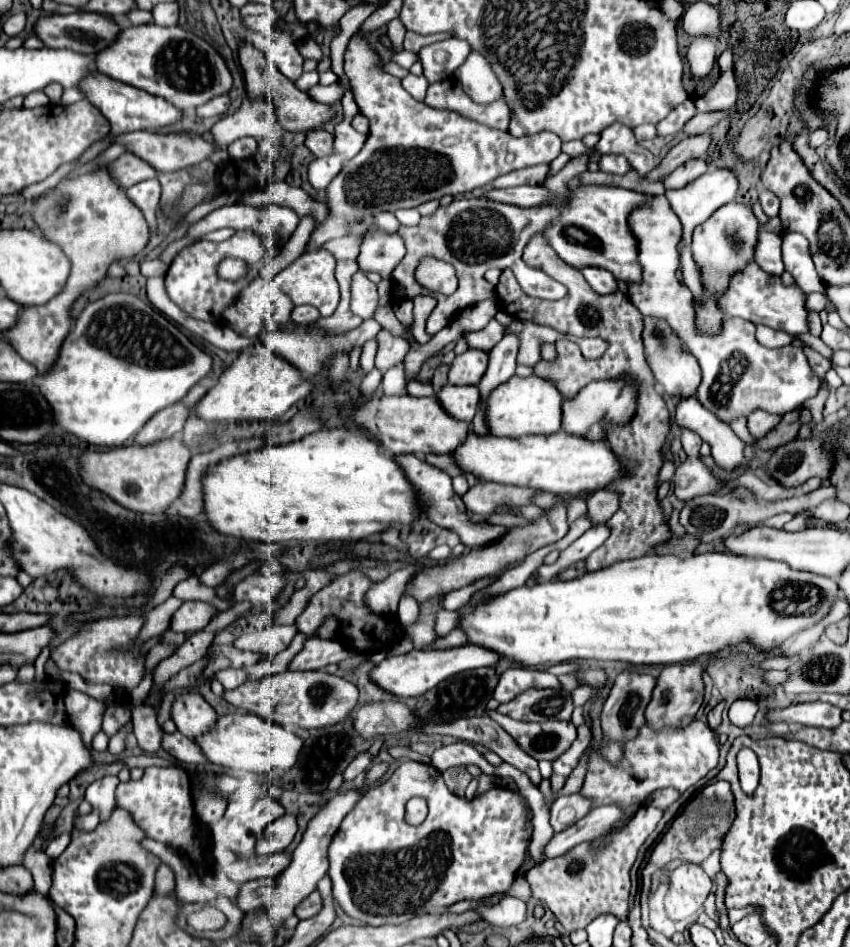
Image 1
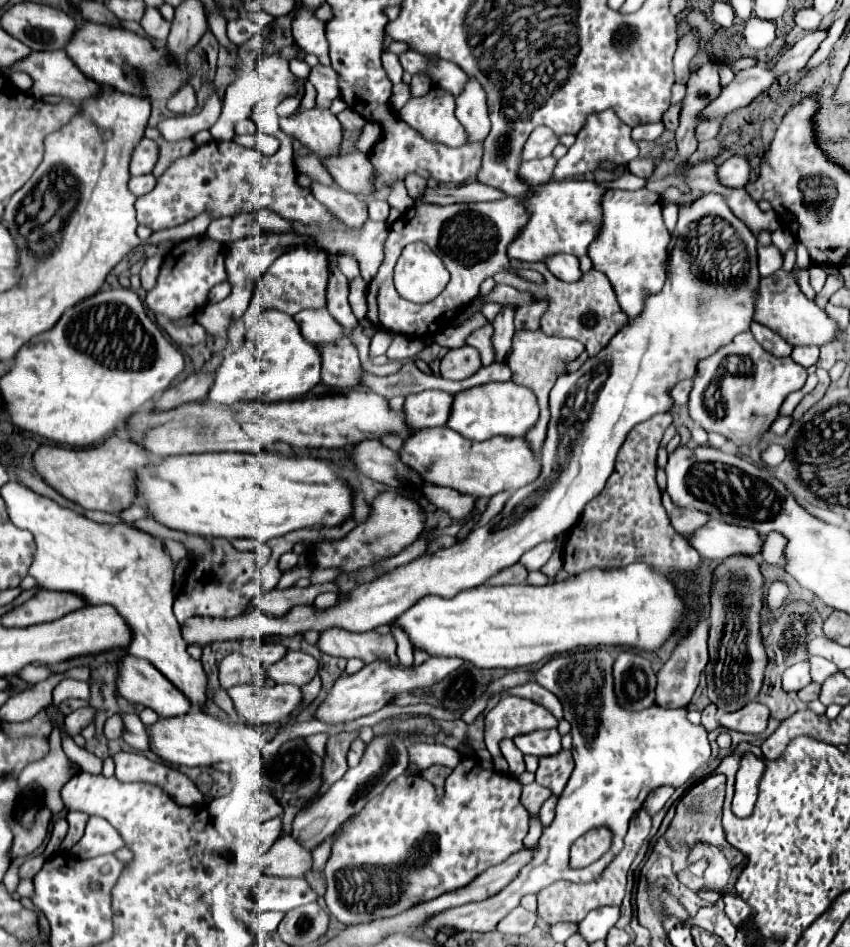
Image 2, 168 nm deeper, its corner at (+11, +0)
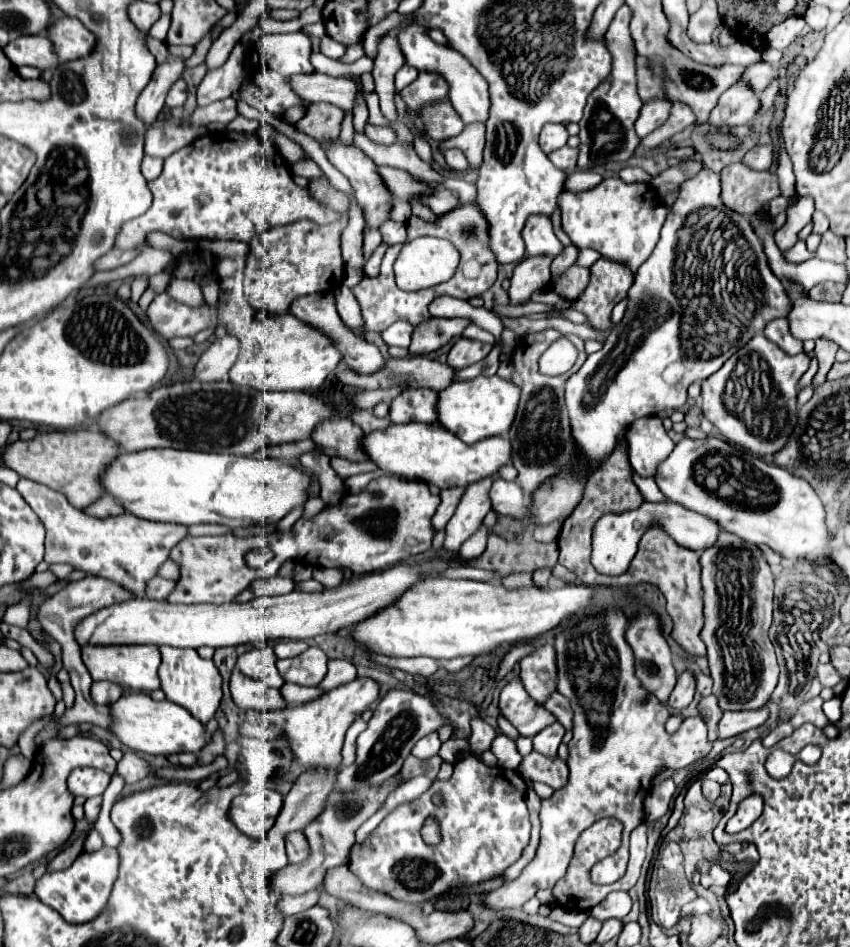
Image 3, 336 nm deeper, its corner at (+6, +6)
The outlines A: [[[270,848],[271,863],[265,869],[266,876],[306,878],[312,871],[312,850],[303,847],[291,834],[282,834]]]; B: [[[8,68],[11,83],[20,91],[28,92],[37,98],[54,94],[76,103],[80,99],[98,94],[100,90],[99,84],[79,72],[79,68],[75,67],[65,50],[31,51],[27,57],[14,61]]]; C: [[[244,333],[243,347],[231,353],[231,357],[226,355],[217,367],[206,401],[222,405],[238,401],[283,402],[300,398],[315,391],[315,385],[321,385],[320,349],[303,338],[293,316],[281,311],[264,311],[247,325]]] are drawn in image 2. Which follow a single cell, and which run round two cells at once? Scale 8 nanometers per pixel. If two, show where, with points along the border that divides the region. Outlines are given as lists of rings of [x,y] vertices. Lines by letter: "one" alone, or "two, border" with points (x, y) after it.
A: one
B: two, border (10, 72), (24, 71), (30, 76), (32, 85), (28, 92)
C: one

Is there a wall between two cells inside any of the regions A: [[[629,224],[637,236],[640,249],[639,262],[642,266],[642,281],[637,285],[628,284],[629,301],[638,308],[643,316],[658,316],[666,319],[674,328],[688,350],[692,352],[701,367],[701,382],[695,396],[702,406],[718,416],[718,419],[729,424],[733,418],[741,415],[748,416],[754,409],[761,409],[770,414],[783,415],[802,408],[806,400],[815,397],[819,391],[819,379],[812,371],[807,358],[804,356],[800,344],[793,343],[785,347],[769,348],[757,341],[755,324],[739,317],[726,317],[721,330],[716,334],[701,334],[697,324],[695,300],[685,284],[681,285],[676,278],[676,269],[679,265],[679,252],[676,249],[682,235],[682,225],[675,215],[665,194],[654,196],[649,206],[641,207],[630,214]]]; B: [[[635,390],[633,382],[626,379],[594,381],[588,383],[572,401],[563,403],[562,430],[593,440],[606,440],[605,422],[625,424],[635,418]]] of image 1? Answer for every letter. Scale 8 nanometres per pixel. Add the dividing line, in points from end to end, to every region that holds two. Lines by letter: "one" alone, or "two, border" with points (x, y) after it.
A: one
B: one

